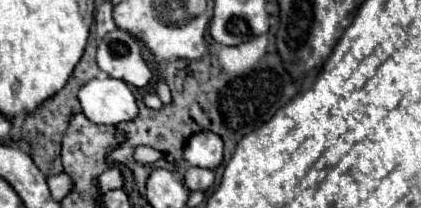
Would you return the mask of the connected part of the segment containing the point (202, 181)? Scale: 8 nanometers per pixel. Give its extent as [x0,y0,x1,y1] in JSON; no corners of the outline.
[185,166,215,190]

